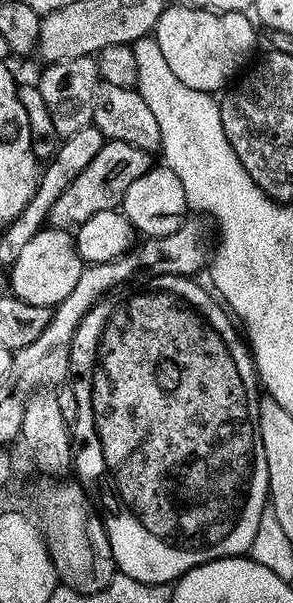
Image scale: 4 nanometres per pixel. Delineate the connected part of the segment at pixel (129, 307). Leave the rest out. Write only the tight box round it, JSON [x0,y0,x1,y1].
[68,274,268,586]

